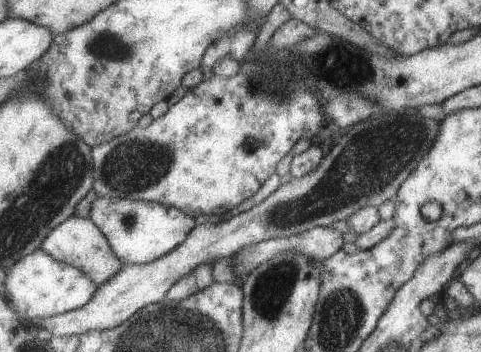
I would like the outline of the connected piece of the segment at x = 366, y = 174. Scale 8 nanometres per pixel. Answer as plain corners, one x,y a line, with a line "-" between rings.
411,108
411,111
387,113
378,112
377,117
371,116
361,123
355,123
349,127
347,133
343,133
339,137
339,141
333,147
325,147
325,155
321,159
321,163
317,165
311,173
303,175
301,179
293,179
283,185
279,185
276,191
273,191
269,197
265,197
261,203
257,203
247,209
243,213
239,213
227,219
227,221
209,221
201,225
195,225
192,231
185,237
183,243
173,247
163,257
155,259
145,264
121,265
119,271
109,277
108,281
97,286
93,297
82,307
67,311
63,314
53,315
53,317
43,317
43,319
31,319
25,323
32,331
45,330
51,336
67,336
81,335
87,331
105,331
113,329
123,323
125,319
129,319
135,311
143,307
160,303
164,300
167,289
176,283
183,275
187,275
201,263
216,262
224,257
233,257
235,253
239,253
243,247
255,245
261,241
290,237
303,233
303,231
318,227
331,226
339,220
345,220
349,215
361,209
361,207
374,206
377,208
383,204
385,200
395,198
395,193
399,185
407,178
421,160
421,157
429,151
429,147
435,141
435,135
439,130
439,123
433,119
425,119
419,117
417,113
419,109

